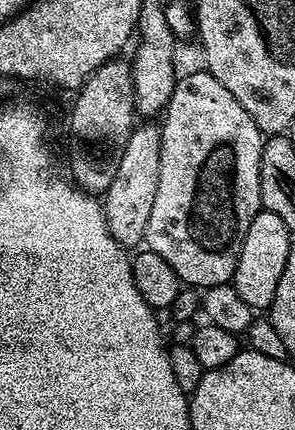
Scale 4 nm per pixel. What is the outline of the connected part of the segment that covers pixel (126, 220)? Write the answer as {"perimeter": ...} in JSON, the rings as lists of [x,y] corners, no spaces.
{"perimeter":[[[139,123],[128,138],[128,146],[124,146],[120,154],[116,178],[112,178],[112,186],[108,186],[104,194],[106,225],[127,250],[137,249],[146,239],[148,218],[152,218],[152,206],[156,202],[156,182],[160,182],[161,141],[162,134],[157,123]]]}

